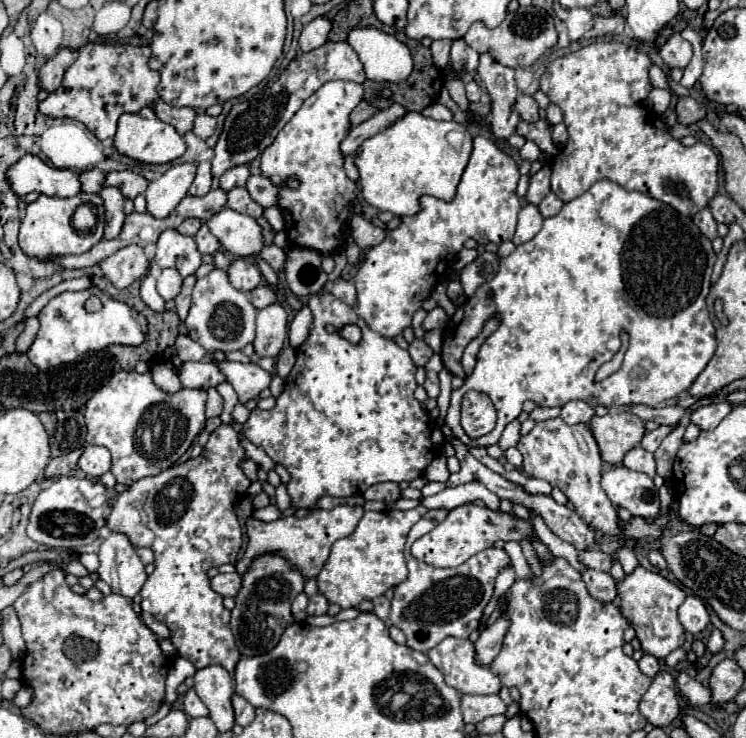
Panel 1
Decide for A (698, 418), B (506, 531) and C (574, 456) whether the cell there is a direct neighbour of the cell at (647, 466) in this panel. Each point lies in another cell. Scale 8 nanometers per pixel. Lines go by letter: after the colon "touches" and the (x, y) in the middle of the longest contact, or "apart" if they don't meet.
A: apart
B: apart
C: apart

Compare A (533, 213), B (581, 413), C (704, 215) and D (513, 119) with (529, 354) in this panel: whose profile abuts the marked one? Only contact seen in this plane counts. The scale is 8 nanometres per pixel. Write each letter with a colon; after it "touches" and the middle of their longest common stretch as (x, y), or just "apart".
A: touches (534, 235)
B: touches (579, 399)
C: touches (699, 230)
D: apart

